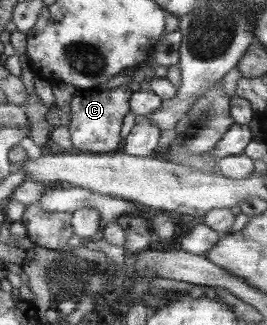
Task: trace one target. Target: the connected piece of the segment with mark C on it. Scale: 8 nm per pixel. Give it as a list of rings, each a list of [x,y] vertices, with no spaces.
[[[128,85],[120,86],[108,91],[105,89],[78,89],[74,94],[71,105],[71,119],[69,131],[73,147],[81,152],[90,154],[111,154],[120,149],[124,143],[120,137],[124,117],[132,111],[131,99],[133,93]]]

